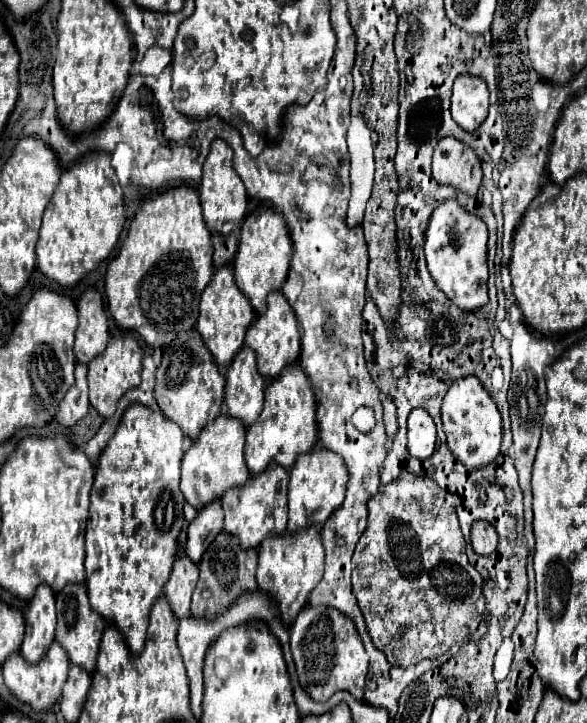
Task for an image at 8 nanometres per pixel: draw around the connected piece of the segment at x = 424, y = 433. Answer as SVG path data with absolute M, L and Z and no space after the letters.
M414 409L408 415L408 451L414 459L426 461L436 449L436 427L424 409Z

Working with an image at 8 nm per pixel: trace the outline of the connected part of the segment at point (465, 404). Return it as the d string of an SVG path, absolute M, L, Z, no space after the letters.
M476 377L458 379L450 385L442 403L442 423L448 439L448 449L456 461L466 465L466 469L482 469L496 463L502 445L502 417L496 403Z

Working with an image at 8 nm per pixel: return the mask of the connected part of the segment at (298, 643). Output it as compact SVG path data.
M306 605L290 627L290 647L298 669L300 685L316 701L328 701L334 691L350 691L362 699L368 673L368 653L350 617L330 605Z

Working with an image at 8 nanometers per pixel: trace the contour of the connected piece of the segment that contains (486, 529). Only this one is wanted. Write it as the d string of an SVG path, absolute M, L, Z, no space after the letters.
M476 521L470 531L472 549L478 555L492 555L498 545L498 533L488 521Z

